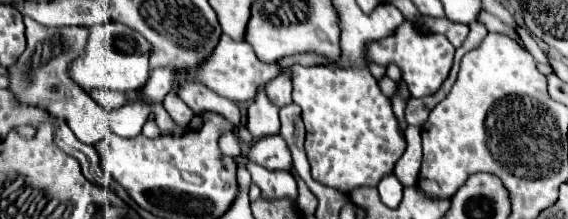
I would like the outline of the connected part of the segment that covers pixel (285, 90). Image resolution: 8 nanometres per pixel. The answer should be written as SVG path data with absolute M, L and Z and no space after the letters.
M283 74L283 76L277 76L275 80L271 80L267 84L267 98L277 106L277 108L283 108L283 106L289 106L293 102L291 98L291 80Z

